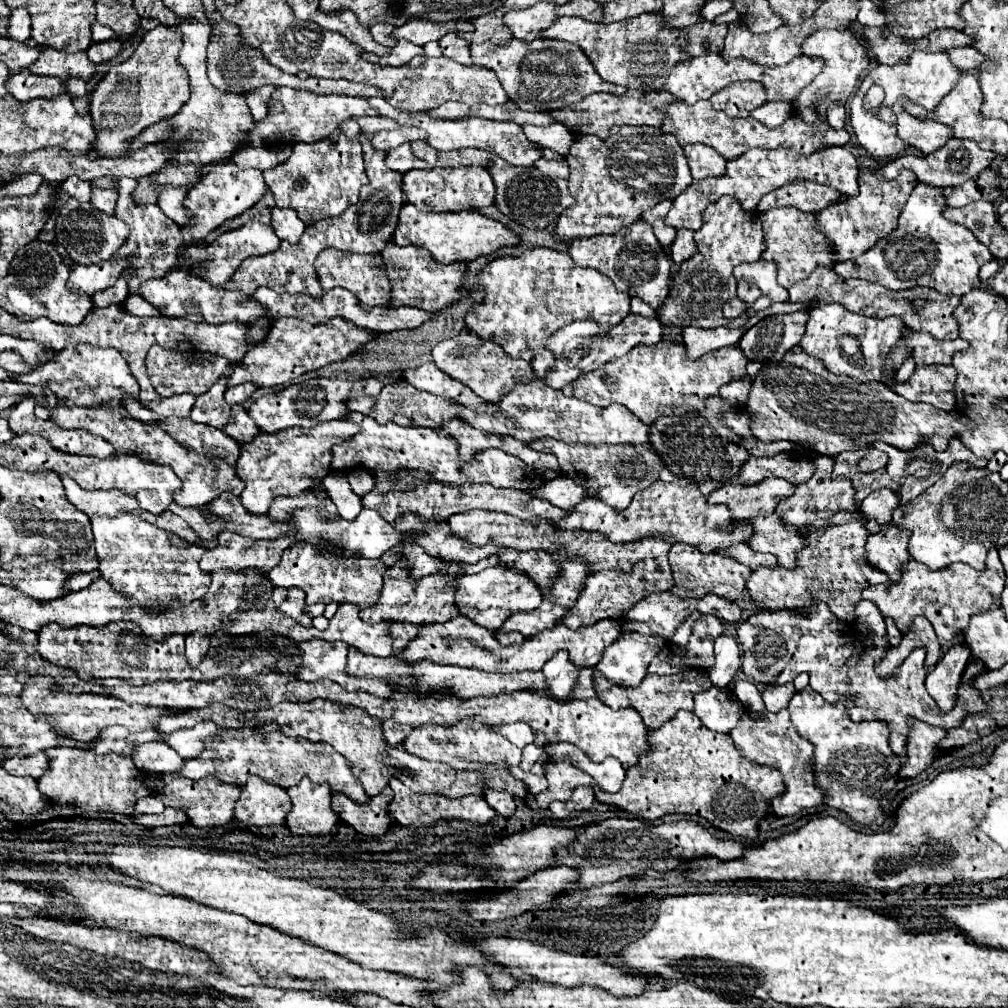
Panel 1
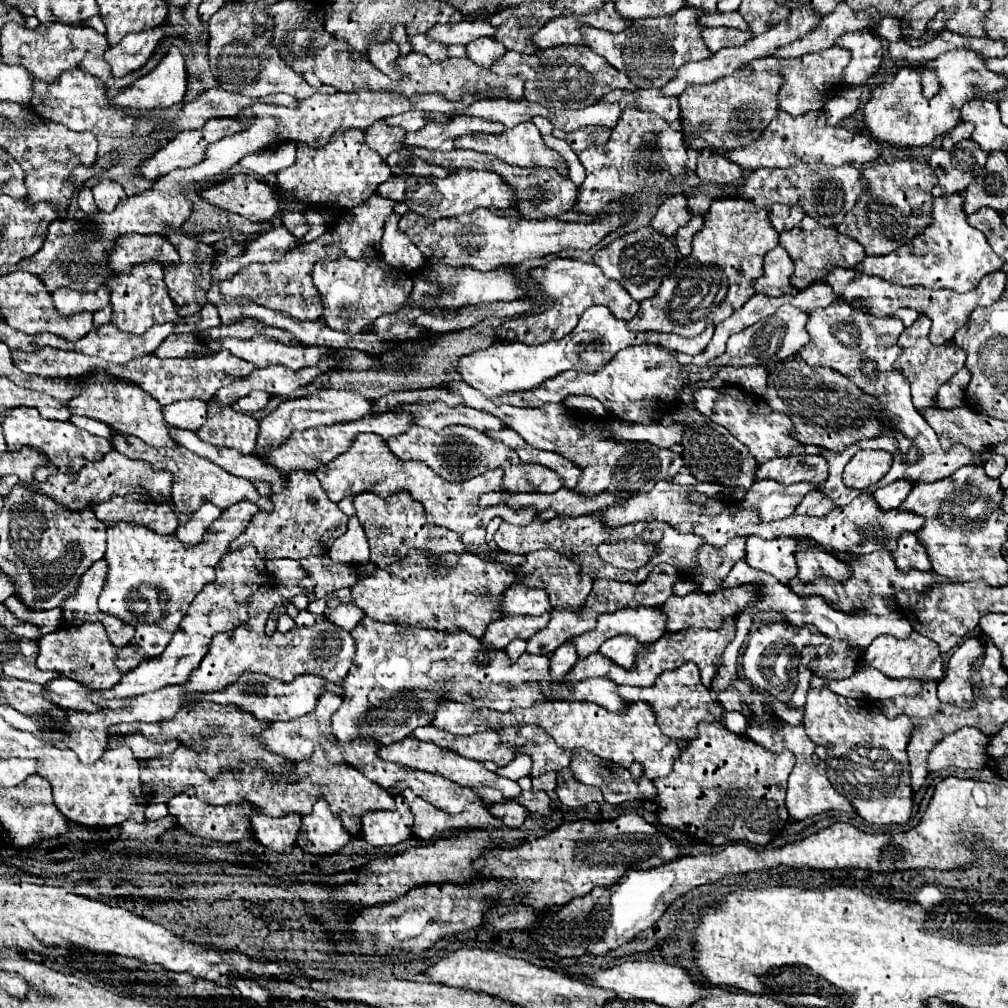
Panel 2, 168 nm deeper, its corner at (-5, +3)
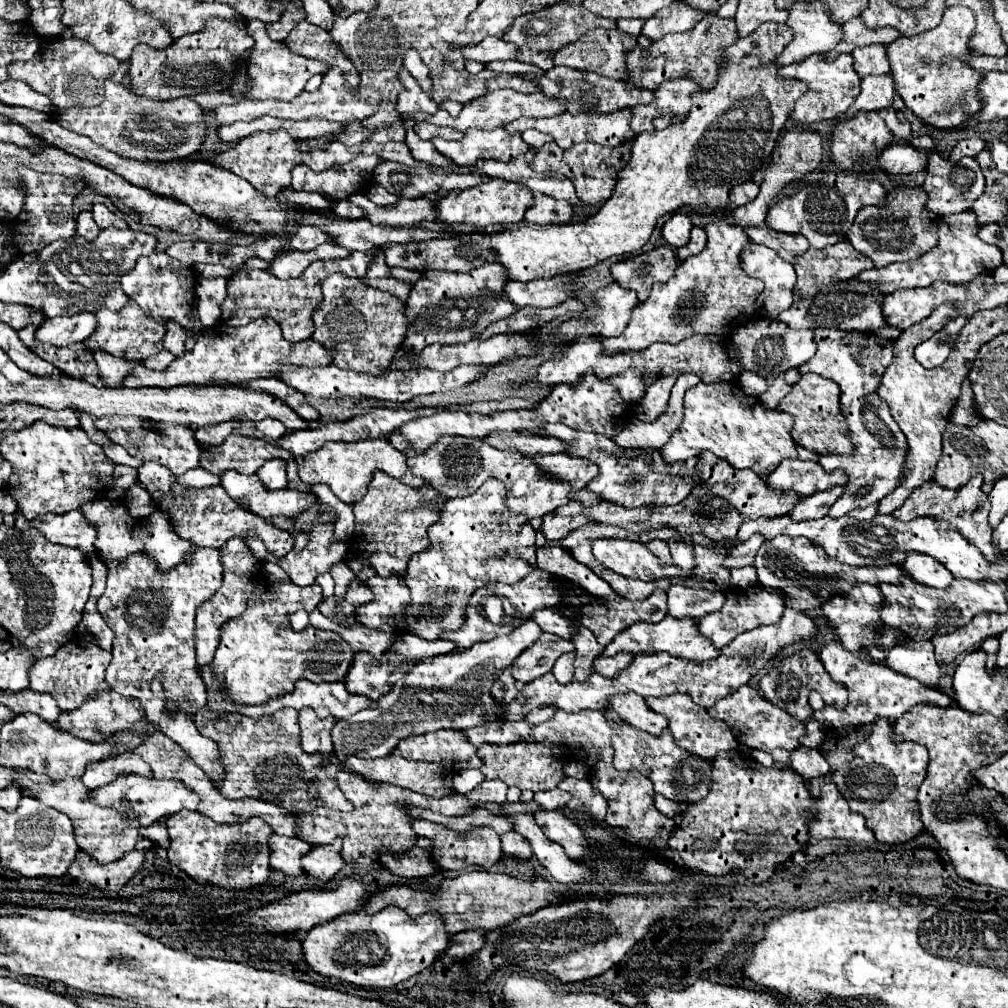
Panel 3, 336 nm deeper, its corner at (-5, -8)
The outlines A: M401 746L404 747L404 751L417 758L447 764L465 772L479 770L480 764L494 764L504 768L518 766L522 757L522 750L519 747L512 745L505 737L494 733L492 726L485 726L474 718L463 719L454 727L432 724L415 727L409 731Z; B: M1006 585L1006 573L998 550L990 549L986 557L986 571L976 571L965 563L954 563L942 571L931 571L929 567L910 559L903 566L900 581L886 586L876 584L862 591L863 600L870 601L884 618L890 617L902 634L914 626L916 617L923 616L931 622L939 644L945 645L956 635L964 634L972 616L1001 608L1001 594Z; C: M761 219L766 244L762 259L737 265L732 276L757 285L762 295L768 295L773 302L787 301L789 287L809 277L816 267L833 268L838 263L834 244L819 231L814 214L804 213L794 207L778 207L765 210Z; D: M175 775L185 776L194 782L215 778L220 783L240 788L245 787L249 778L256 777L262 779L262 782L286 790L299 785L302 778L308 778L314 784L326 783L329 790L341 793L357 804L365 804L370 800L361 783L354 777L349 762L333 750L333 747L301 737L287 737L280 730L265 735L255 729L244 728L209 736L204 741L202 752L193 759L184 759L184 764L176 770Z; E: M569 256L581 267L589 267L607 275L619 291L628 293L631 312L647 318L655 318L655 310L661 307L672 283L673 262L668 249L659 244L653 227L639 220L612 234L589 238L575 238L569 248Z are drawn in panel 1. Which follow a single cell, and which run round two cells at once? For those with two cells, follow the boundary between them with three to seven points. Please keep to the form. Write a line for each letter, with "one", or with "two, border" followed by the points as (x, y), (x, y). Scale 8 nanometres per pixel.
A: one
B: one
C: two, border (762, 258), (771, 260), (776, 265), (776, 279), (787, 290)
D: one
E: two, border (631, 297), (636, 296), (656, 309)

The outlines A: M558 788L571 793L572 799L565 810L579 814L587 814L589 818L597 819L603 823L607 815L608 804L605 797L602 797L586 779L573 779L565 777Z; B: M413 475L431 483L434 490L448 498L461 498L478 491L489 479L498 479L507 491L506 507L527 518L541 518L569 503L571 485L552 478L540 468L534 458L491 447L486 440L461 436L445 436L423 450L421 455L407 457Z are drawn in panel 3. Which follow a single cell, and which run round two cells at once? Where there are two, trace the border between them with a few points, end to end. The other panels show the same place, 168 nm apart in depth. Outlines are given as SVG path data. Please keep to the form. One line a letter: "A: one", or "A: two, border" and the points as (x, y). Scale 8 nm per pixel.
A: one
B: one

